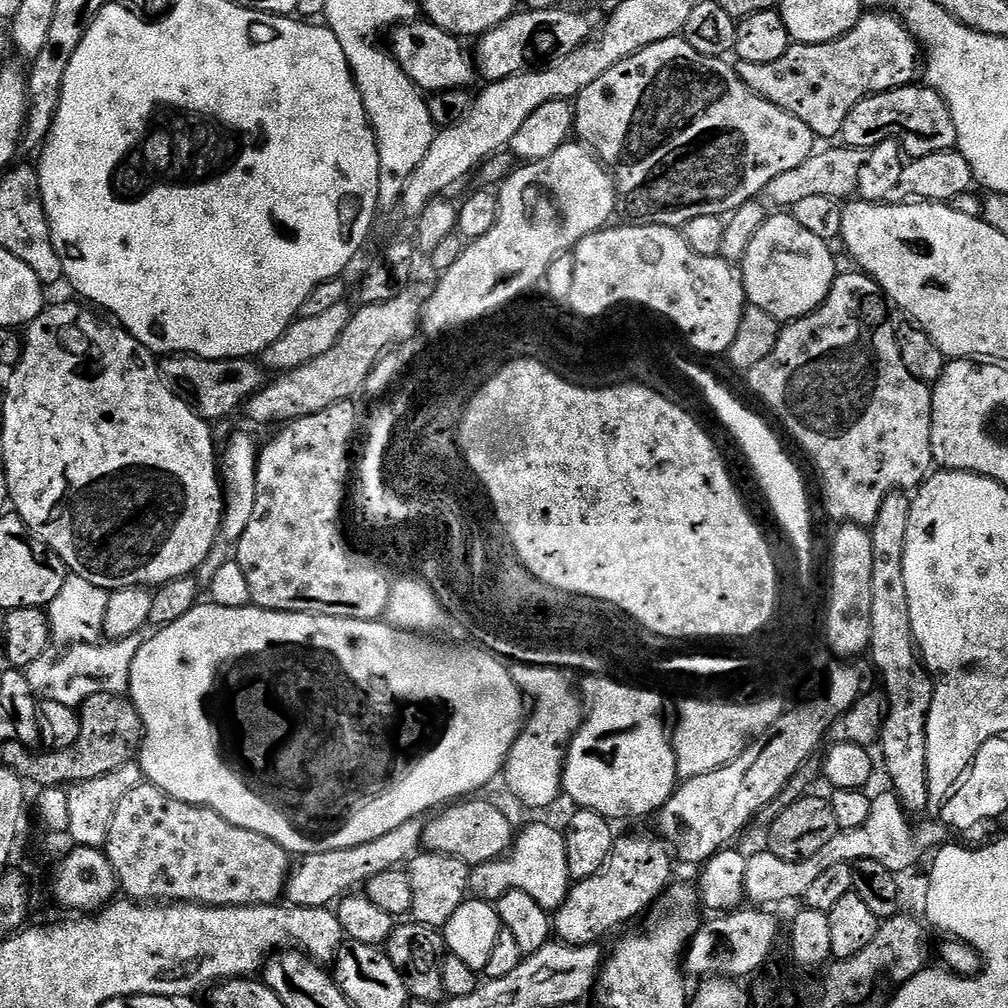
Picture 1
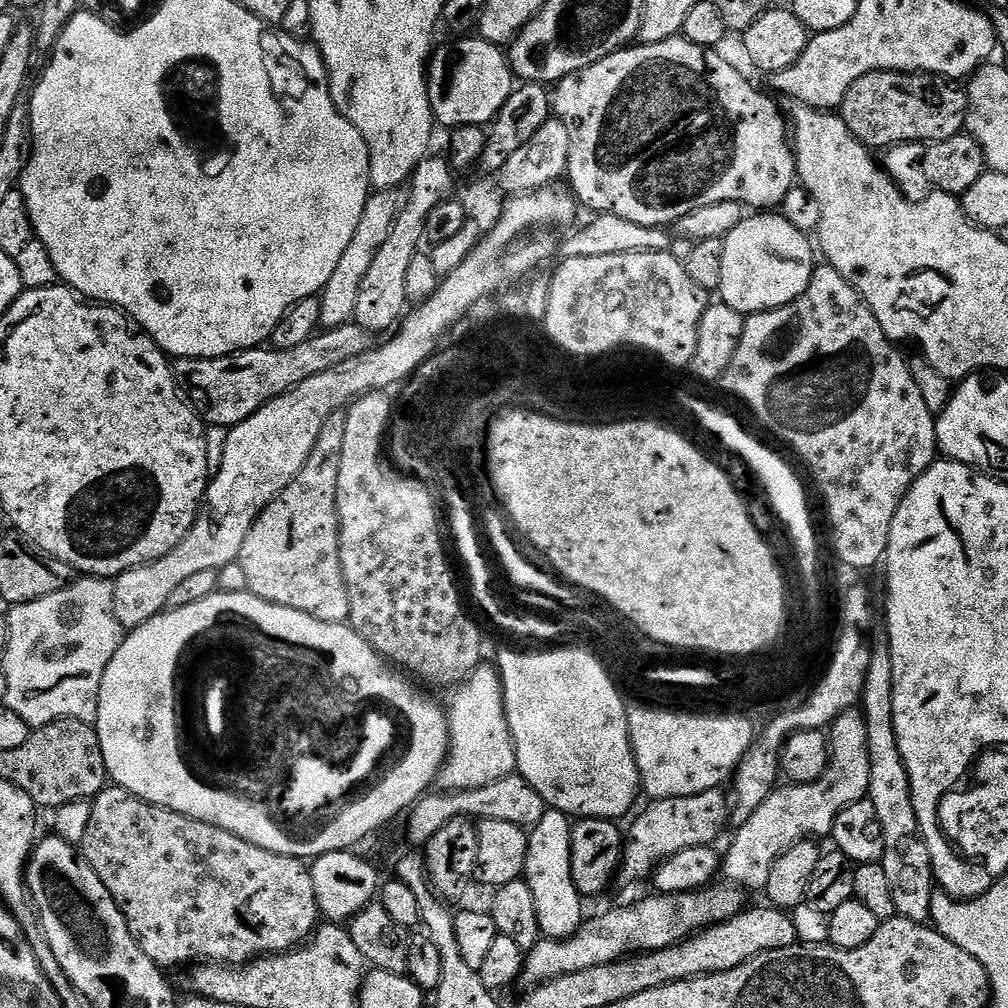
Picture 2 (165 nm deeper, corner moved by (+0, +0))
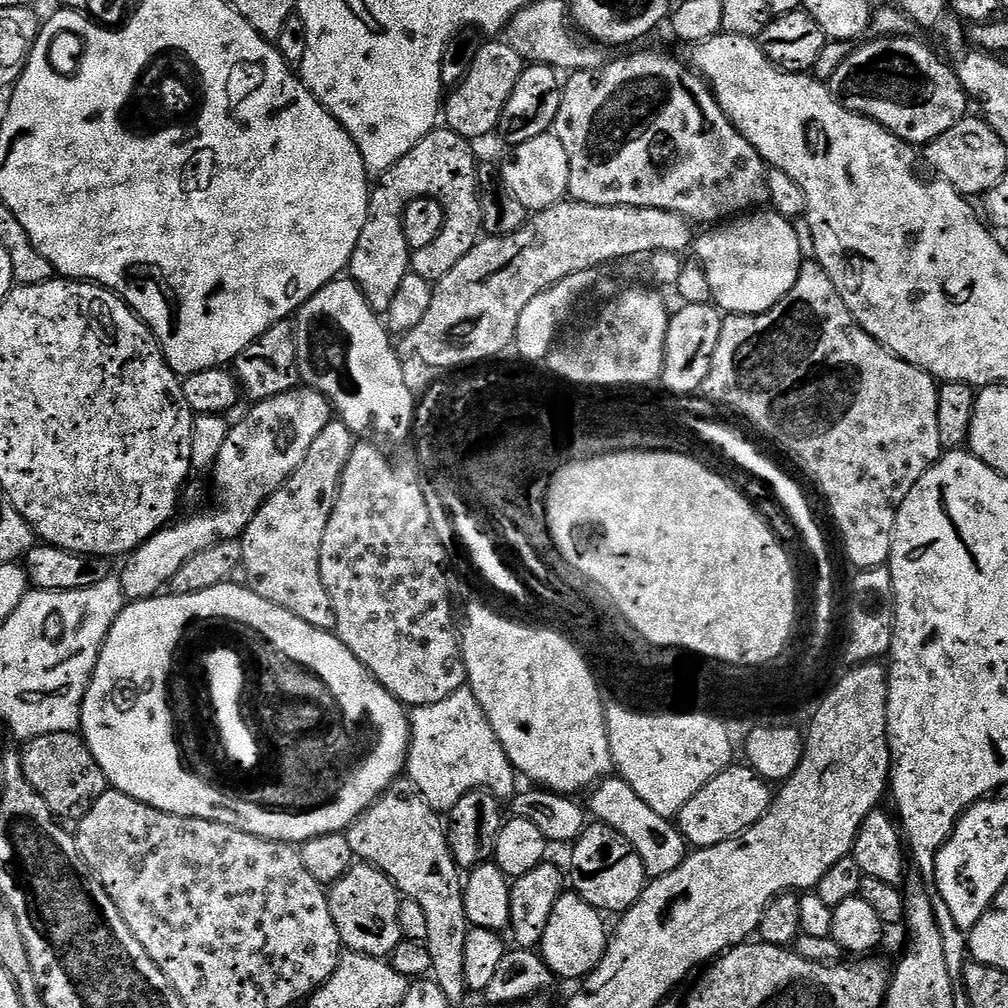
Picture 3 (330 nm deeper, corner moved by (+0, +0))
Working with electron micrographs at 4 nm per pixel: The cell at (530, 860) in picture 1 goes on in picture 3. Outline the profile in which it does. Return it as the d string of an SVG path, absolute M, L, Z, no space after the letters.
M571 890L558 898L554 914L550 914L550 926L546 926L544 941L539 946L553 977L580 982L592 973L608 946L610 932L608 928L604 929L604 920L597 908L589 906Z

